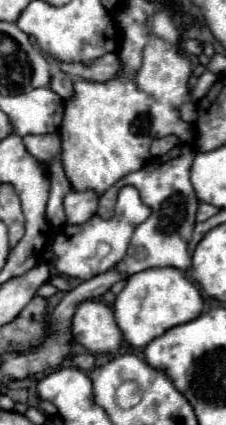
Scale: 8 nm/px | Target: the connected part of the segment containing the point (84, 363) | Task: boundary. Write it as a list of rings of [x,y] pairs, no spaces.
[[[76,354],[76,356],[72,356],[72,364],[78,366],[80,370],[84,370],[84,372],[90,372],[94,368],[94,362],[96,362],[94,354]]]

